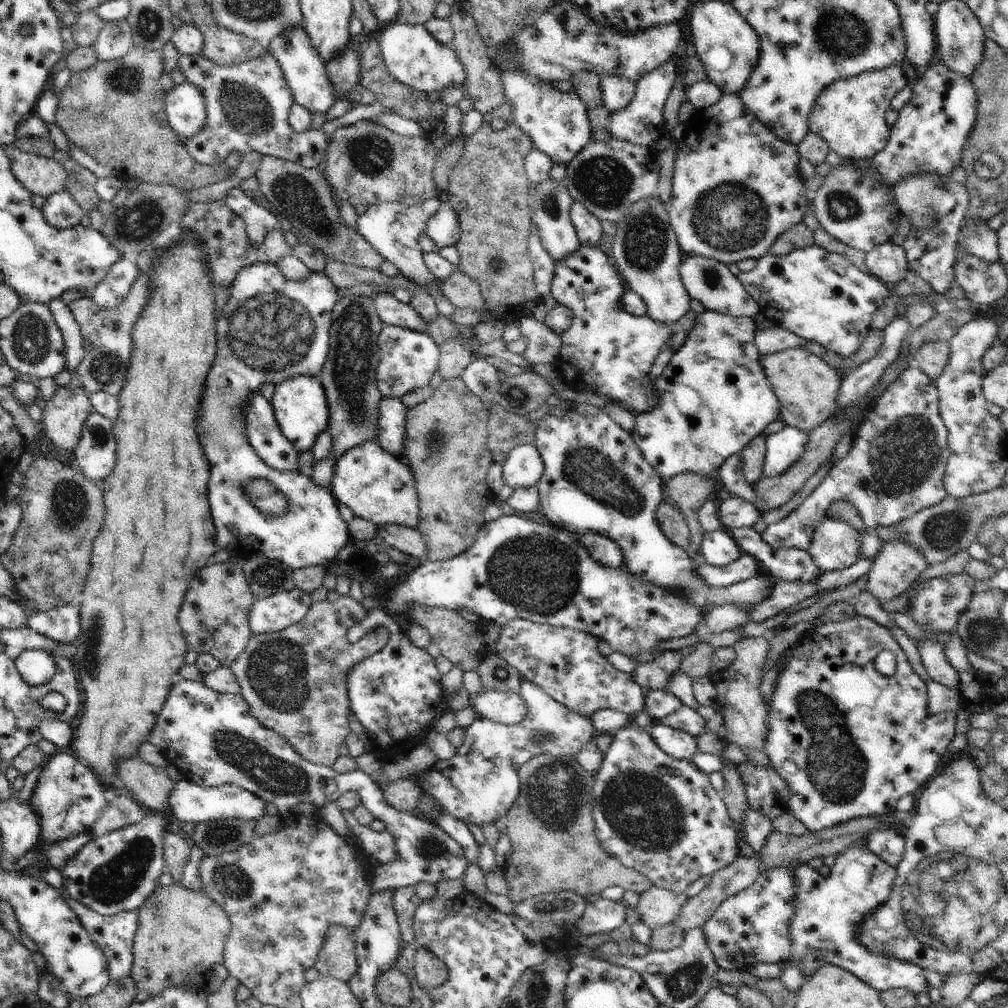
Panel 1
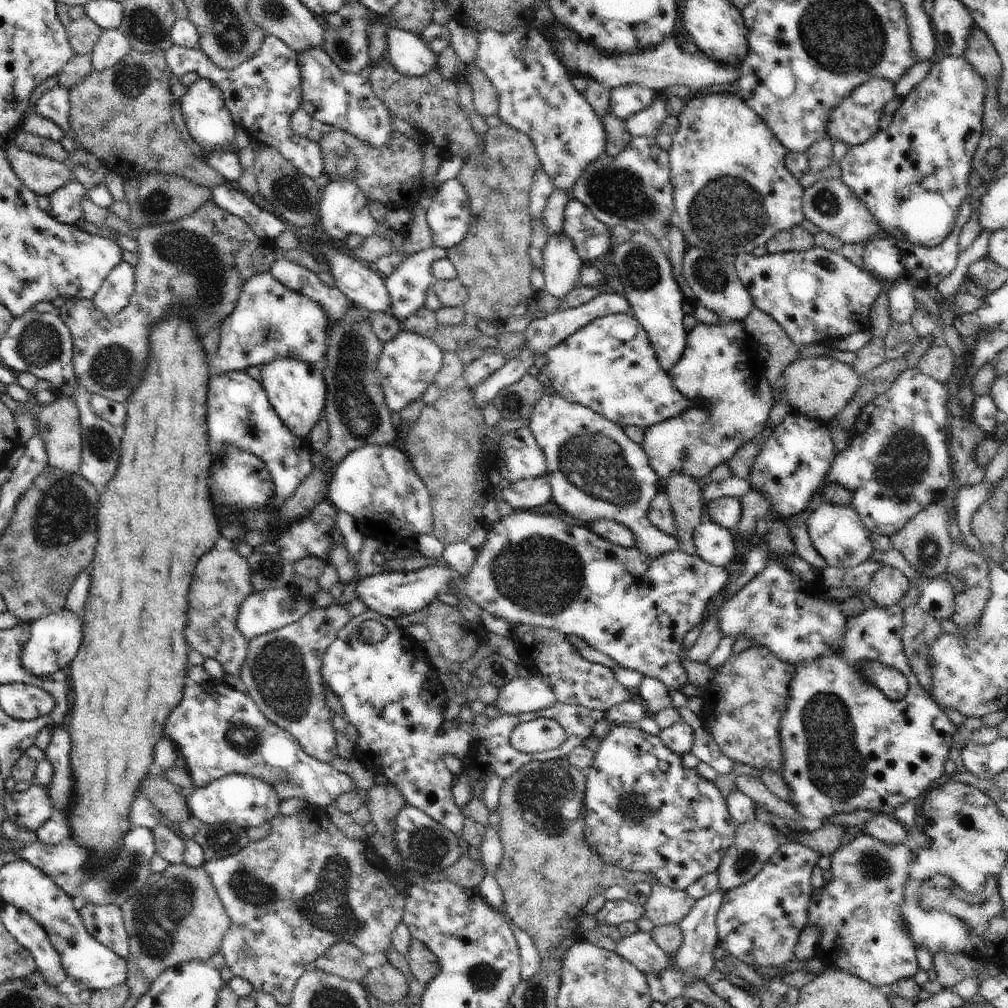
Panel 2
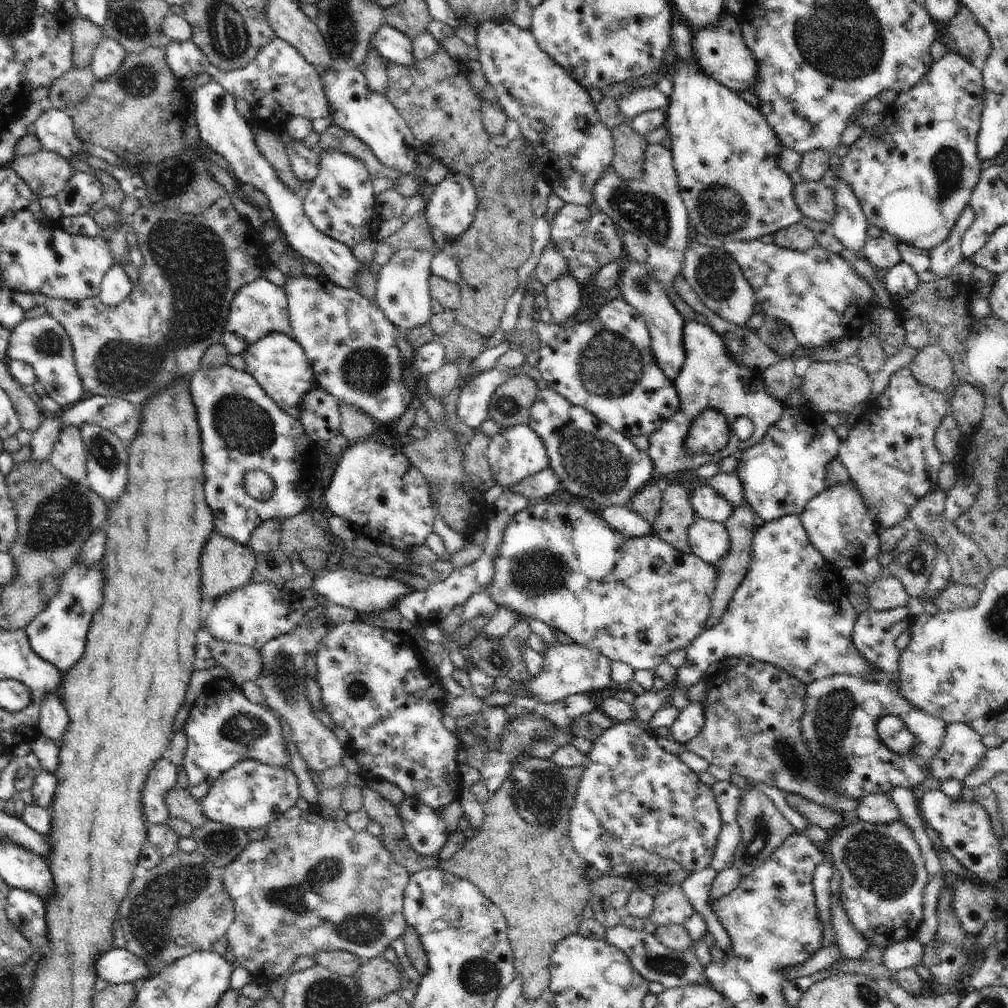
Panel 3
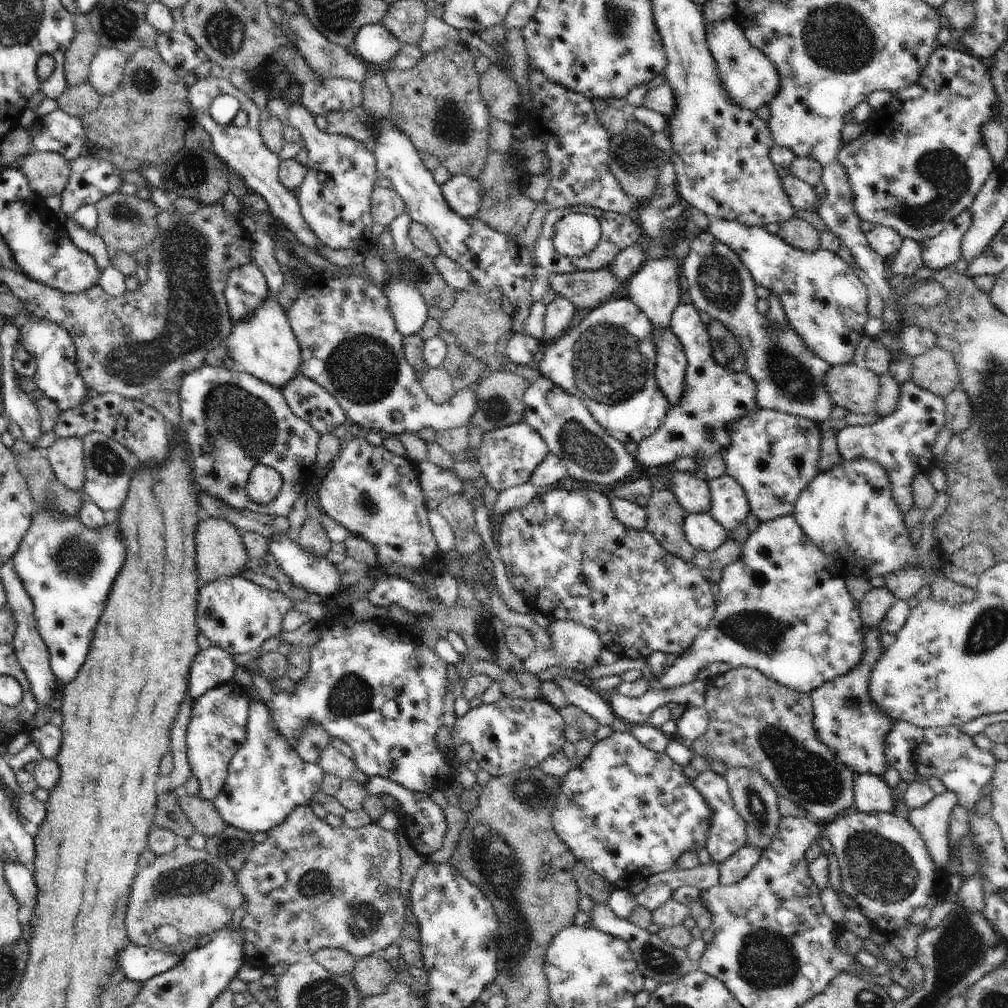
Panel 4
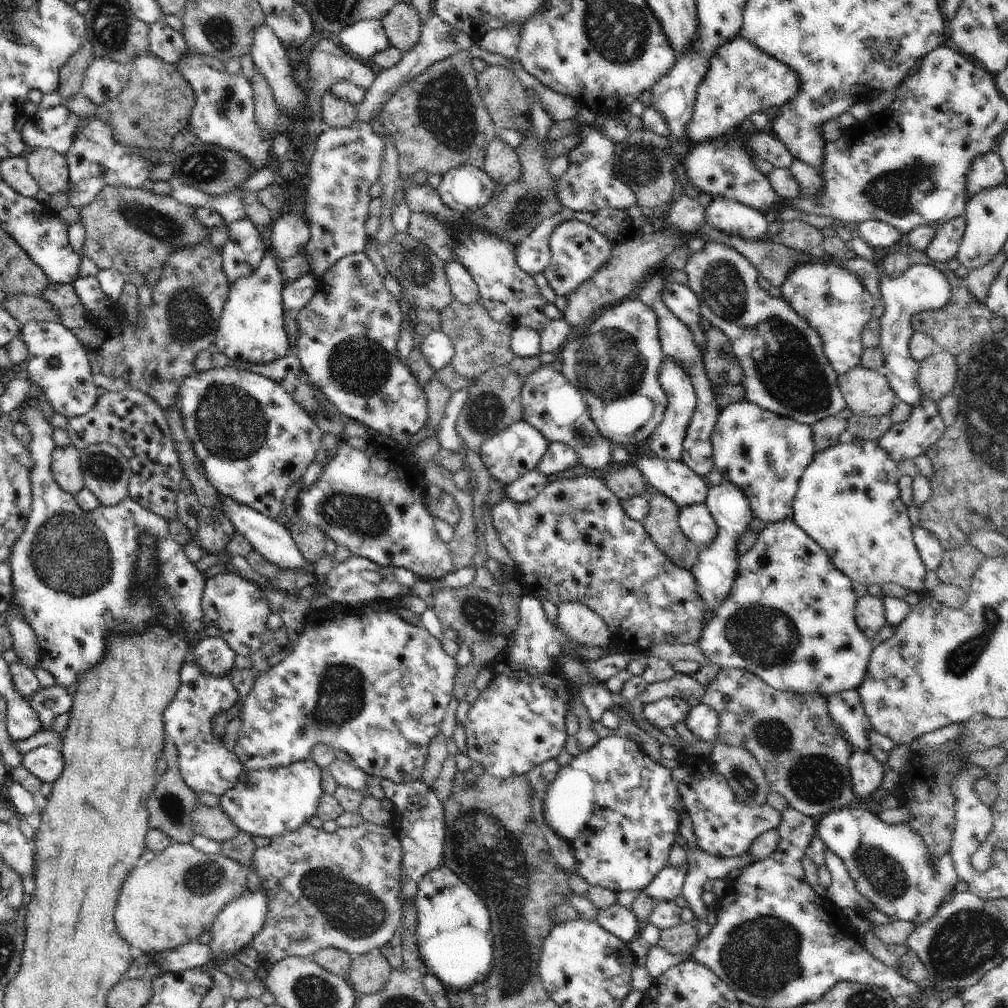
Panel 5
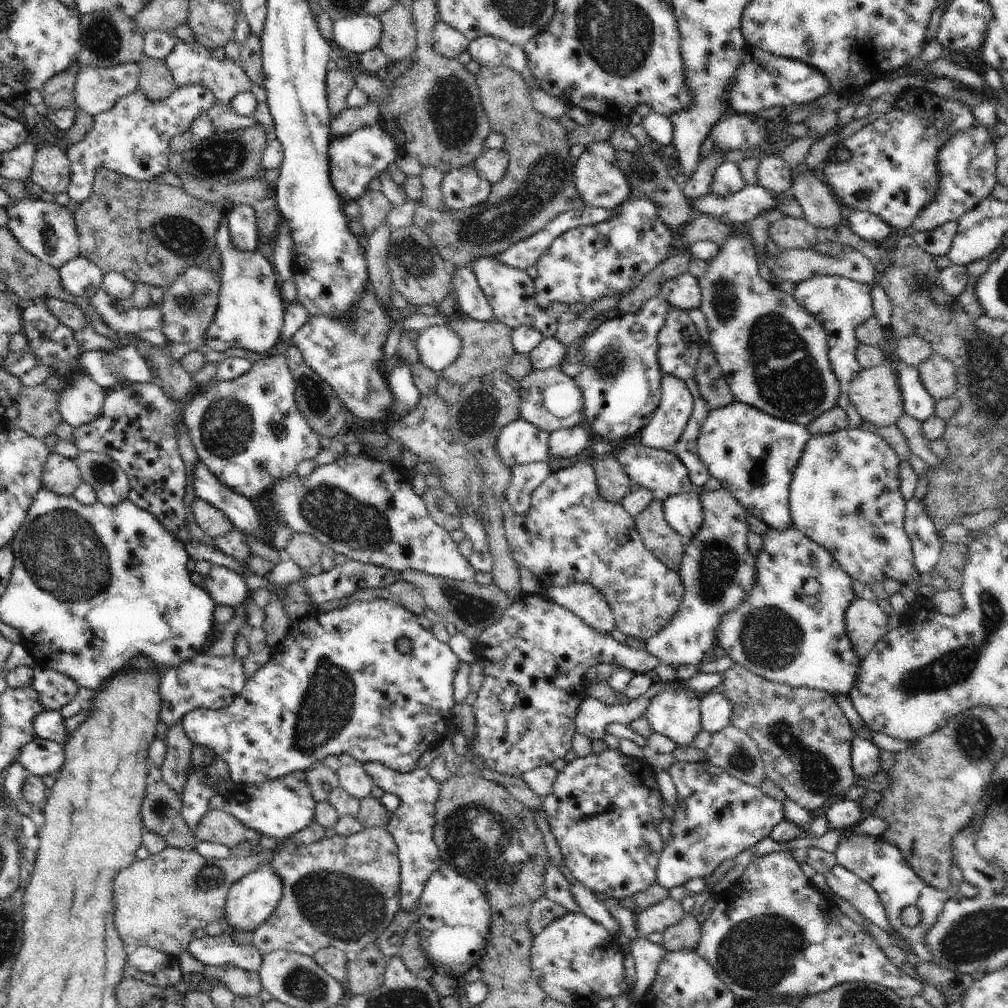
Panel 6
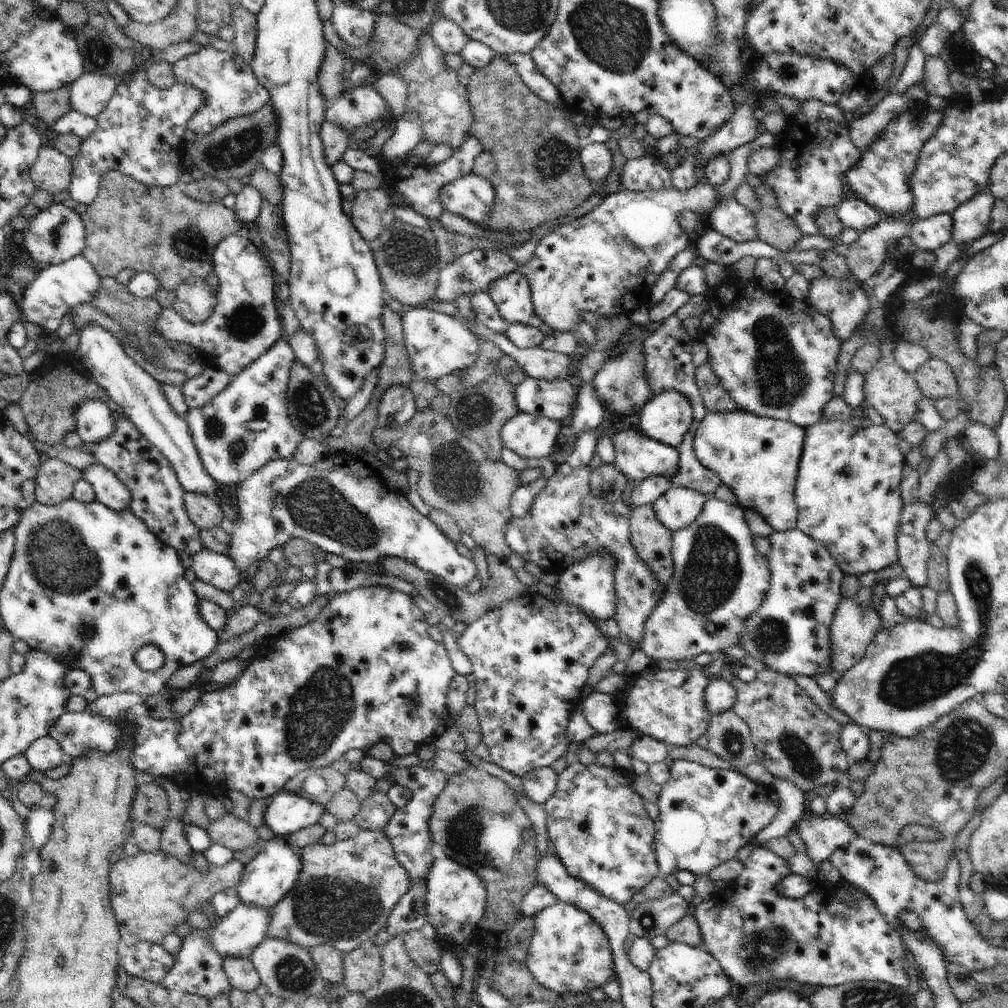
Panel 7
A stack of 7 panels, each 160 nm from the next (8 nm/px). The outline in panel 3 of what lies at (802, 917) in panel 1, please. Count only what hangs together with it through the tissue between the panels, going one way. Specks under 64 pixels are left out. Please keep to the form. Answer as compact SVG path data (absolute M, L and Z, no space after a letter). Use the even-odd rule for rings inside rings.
M858 819L844 823L830 832L830 854L833 865L841 872L839 899L850 922L867 940L869 946L889 946L914 938L922 922L922 895L929 874L921 857L920 847L907 824L898 819L891 825L875 825Z

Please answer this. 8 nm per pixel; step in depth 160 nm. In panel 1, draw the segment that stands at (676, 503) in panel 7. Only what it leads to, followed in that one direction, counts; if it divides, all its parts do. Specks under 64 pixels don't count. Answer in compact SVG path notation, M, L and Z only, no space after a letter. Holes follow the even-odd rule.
M724 529L706 532L700 548L705 563L713 566L729 566L742 557L738 544L730 532Z

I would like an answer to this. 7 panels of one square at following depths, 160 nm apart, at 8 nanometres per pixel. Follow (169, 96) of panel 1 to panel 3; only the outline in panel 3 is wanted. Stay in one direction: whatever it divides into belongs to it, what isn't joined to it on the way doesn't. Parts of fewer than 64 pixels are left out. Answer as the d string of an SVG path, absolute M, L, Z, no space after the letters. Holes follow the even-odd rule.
M211 81L201 87L194 88L194 118L199 130L200 141L217 152L228 162L231 174L240 182L254 184L269 198L270 209L275 214L276 222L282 230L282 235L287 239L291 248L306 256L308 260L322 266L326 278L345 289L356 290L355 281L359 276L361 262L352 254L352 249L344 243L338 242L322 231L319 231L303 209L303 196L294 194L280 179L278 173L270 163L260 154L255 138L256 132L250 130L250 122L238 113L232 94L216 81Z

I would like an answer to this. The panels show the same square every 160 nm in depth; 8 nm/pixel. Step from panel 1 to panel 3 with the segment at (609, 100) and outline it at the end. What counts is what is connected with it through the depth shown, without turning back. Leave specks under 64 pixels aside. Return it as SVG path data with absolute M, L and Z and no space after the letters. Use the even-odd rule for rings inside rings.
M640 86L627 91L617 103L622 114L629 121L643 112L666 108L669 105L669 98L658 87Z

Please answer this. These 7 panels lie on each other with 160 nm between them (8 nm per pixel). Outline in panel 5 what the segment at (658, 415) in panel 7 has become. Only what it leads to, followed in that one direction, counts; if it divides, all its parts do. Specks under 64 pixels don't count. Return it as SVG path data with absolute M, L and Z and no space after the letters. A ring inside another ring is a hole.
M665 356L660 374L658 374L658 381L666 394L667 406L662 422L656 426L647 440L650 440L650 449L657 458L682 461L682 442L697 406L696 392L690 376L684 370L684 366L676 364L676 360L670 358L670 356Z

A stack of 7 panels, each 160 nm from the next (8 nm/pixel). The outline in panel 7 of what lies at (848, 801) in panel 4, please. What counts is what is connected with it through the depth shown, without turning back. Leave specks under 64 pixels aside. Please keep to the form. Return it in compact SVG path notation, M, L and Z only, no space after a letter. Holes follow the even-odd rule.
M765 669L758 672L756 678L750 683L744 683L740 678L734 678L730 684L734 686L737 697L733 710L746 722L756 748L756 760L770 774L774 777L778 776L782 780L794 782L794 785L800 788L806 796L814 794L814 790L818 790L826 784L835 784L837 781L845 779L850 765L840 742L842 725L820 710L807 692L800 688L791 677Z

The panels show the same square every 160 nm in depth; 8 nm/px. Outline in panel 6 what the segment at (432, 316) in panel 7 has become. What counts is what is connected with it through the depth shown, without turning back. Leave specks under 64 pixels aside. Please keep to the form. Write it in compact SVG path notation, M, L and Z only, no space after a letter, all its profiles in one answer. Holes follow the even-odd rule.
M446 325L421 330L416 340L419 361L438 374L449 368L462 350L460 336Z

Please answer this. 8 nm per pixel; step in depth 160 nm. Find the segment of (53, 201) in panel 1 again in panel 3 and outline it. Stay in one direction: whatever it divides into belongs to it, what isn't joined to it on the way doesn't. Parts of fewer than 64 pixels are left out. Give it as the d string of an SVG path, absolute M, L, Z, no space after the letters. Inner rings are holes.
M76 172L76 174L73 174L71 179L66 183L64 190L56 196L62 217L85 215L90 208L94 206L94 202L98 202L98 200L102 201L102 193L103 190L100 181L94 175Z

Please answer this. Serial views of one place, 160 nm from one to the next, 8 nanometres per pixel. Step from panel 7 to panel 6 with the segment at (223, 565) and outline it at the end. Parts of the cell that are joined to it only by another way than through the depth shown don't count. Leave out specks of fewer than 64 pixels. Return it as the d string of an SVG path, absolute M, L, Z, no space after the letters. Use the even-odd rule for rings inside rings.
M214 565L203 586L216 607L230 606L236 609L250 596L244 575L226 566Z

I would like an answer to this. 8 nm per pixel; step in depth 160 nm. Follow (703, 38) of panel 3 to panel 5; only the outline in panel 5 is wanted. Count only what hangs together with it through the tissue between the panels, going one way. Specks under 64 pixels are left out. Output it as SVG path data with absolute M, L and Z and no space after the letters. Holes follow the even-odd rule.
M740 36L732 38L712 56L708 74L699 87L693 118L686 136L691 144L732 134L744 120L756 112L782 107L800 92L798 74Z

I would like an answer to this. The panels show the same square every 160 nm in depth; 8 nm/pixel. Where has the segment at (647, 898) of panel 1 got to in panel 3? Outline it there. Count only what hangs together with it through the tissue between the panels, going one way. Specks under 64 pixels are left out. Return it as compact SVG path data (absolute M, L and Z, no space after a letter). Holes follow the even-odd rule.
M676 870L666 877L668 892L663 888L657 889L649 914L649 920L656 926L681 925L689 916L695 916L693 904L686 898L681 887L689 874L687 870Z

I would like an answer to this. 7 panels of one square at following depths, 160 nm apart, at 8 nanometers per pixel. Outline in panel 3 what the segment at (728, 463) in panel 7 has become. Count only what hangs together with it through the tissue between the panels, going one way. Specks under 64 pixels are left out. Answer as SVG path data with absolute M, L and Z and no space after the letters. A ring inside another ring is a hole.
M784 406L782 416L768 429L761 440L754 446L741 451L735 473L743 482L745 500L766 523L784 515L799 516L812 498L827 489L826 467L829 462L837 458L840 443L839 436L824 421L822 413L806 410L802 406Z

